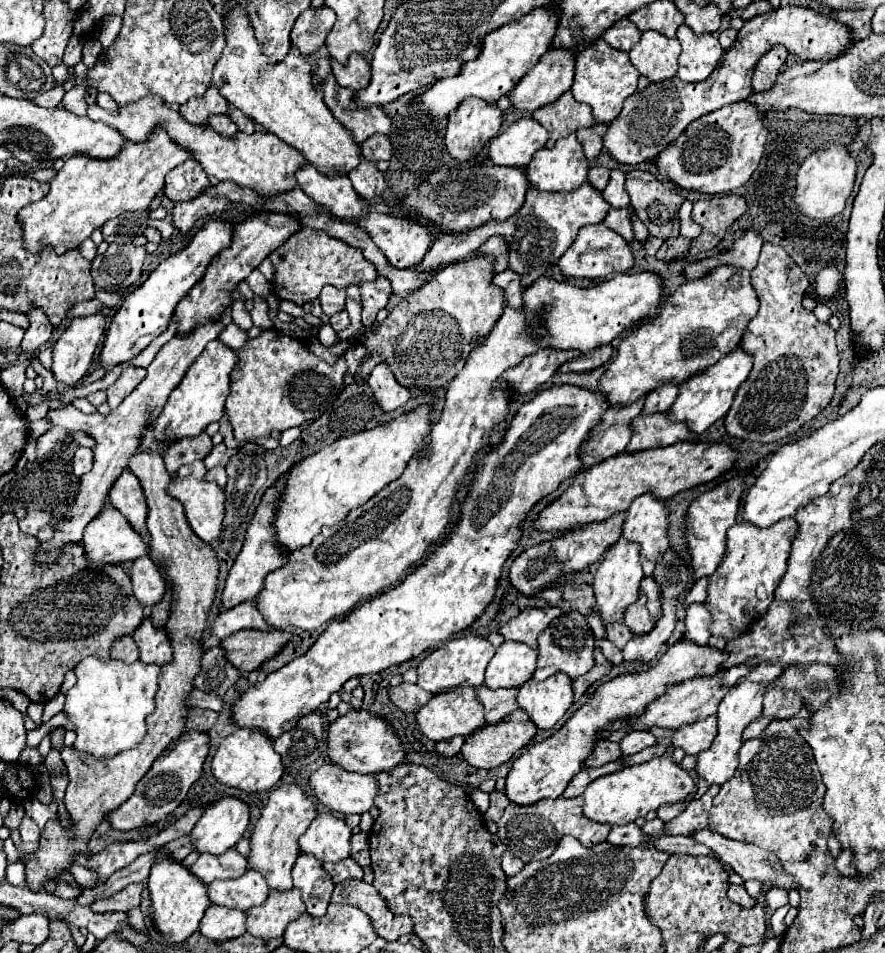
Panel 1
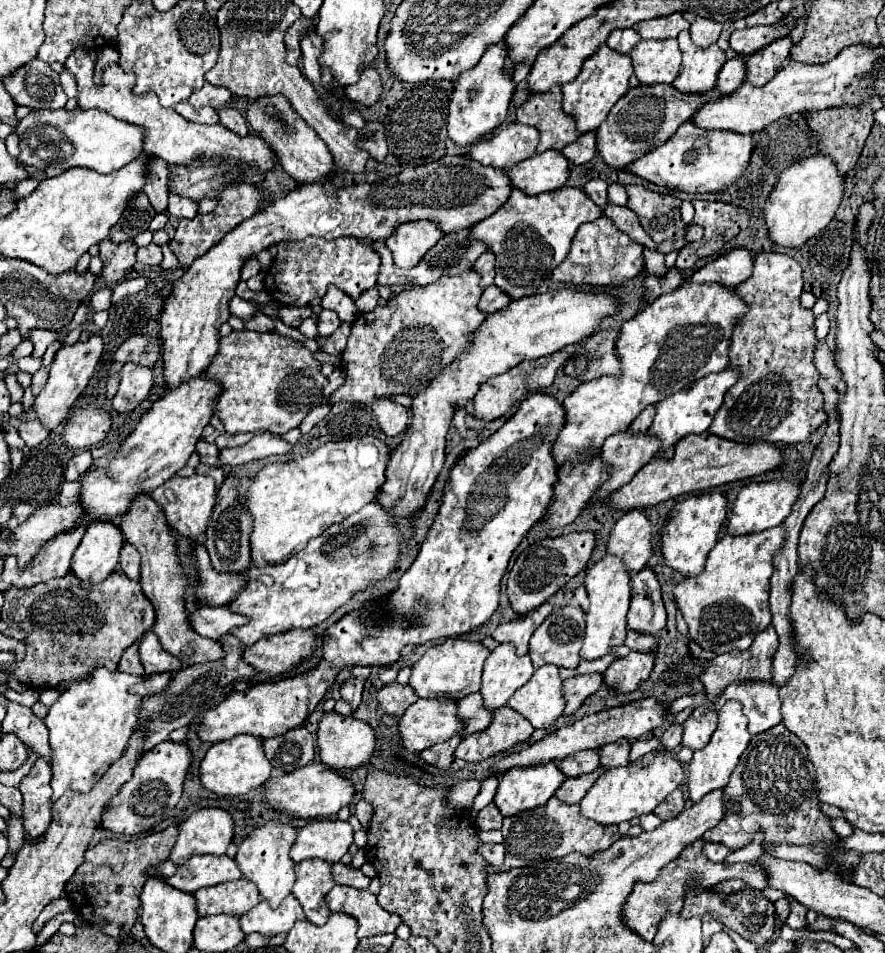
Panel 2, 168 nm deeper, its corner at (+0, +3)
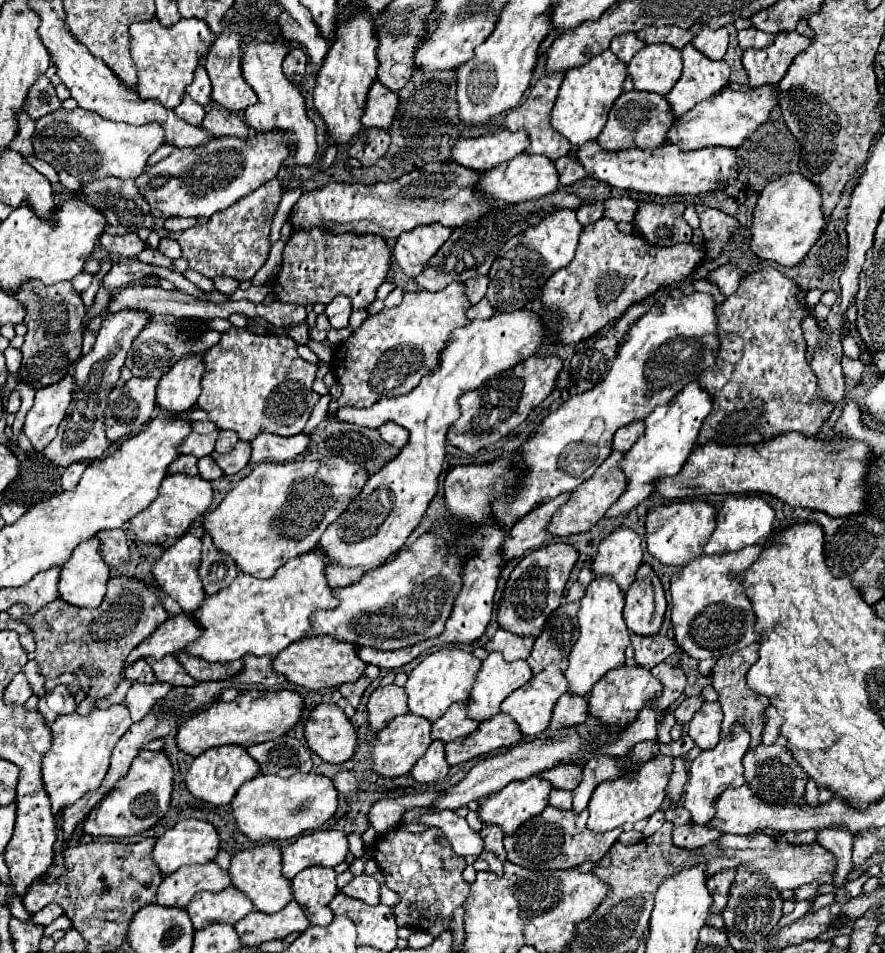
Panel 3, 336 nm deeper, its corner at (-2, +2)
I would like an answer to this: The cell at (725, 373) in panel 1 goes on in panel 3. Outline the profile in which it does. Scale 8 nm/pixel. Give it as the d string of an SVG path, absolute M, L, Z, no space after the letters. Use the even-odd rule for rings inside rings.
M698 381L688 383L670 403L656 407L644 419L644 423L646 423L644 435L626 453L626 461L622 461L622 469L628 477L628 489L622 495L622 499L618 499L618 503L614 503L610 507L610 513L606 513L606 517L616 517L620 513L628 513L632 507L636 507L640 501L644 501L652 493L652 485L650 485L652 481L676 475L682 469L684 461L688 459L690 451L696 445L698 431L700 431L704 419L714 409L712 395L698 385L700 385Z

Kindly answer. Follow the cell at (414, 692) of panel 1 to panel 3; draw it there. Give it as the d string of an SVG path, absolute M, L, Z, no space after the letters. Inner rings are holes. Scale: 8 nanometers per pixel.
M386 685L376 687L368 701L368 719L370 719L370 731L384 729L394 717L408 713L408 701L404 687L398 685Z

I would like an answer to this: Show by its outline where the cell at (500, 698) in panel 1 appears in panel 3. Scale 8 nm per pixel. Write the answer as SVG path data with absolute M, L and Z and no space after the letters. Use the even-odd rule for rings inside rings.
M454 703L438 721L432 723L432 739L440 739L444 743L464 739L474 733L478 725L478 721L468 717L468 703Z

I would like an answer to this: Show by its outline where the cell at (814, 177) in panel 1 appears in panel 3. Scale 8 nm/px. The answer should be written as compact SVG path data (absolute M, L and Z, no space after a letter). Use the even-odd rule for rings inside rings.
M786 173L768 183L754 207L752 251L760 259L770 259L786 267L798 265L822 233L826 219L822 211L822 187L802 173Z

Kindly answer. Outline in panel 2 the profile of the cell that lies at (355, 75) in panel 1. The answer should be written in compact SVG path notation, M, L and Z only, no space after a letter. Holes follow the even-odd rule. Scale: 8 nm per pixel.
M368 66L362 72L360 80L354 86L344 88L344 96L350 102L360 104L360 106L366 106L366 108L374 106L380 100L380 94L382 94L382 82L380 82L378 72L372 66Z

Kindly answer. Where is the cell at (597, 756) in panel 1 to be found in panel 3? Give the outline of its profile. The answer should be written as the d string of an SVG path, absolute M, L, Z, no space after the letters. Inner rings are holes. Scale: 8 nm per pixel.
M560 763L556 767L552 767L550 771L540 775L542 779L550 781L556 789L570 789L574 791L582 779L582 765L580 763Z

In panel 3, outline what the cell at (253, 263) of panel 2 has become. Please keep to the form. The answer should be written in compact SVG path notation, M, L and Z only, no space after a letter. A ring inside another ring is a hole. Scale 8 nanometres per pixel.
M272 179L266 185L260 185L250 195L246 195L246 199L240 199L234 207L218 215L212 215L208 223L204 225L198 223L182 231L178 243L182 247L182 257L188 261L188 269L198 271L210 279L214 279L216 275L226 275L236 281L252 279L254 273L268 259L270 223L280 203L280 197L282 197L282 187L278 179Z

